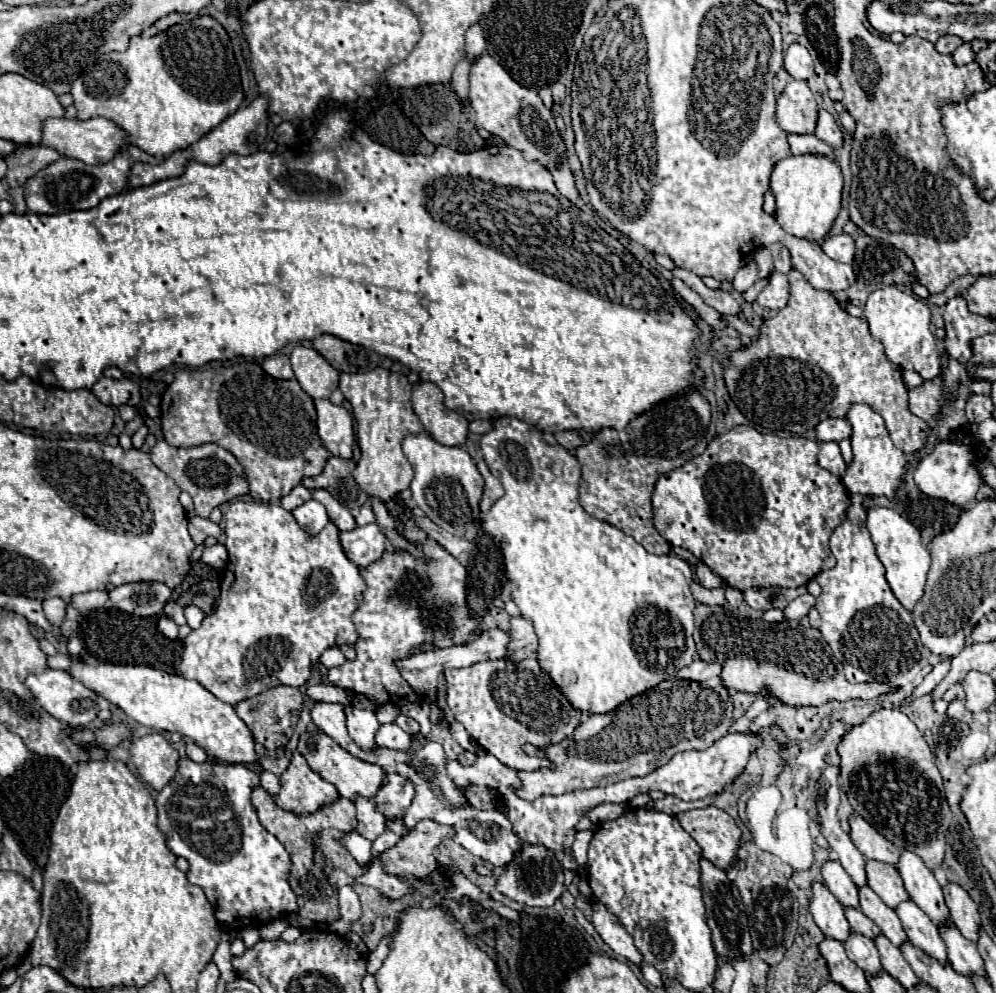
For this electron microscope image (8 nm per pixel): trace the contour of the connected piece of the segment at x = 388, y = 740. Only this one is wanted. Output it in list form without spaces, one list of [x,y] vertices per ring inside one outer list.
[[[382,724],[376,732],[376,744],[382,748],[394,750],[408,750],[410,748],[410,734],[406,734],[398,724]]]

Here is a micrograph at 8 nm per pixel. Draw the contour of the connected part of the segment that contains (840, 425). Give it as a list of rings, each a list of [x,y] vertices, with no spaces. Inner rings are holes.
[[[826,418],[816,426],[816,438],[820,442],[842,442],[852,432],[852,426],[846,418]]]

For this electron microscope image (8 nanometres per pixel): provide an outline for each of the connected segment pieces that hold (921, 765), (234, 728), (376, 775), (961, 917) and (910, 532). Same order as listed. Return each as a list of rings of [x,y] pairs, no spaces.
[[[880,708],[872,712],[862,724],[846,730],[838,744],[840,756],[840,786],[844,788],[854,812],[858,812],[866,822],[874,824],[882,836],[886,836],[894,846],[906,848],[920,858],[928,868],[942,864],[946,848],[946,830],[950,826],[950,808],[944,796],[944,784],[940,770],[936,768],[934,754],[930,752],[922,732],[916,724],[898,708]]]
[[[72,662],[66,670],[74,680],[82,682],[86,688],[104,696],[110,704],[118,706],[126,716],[136,720],[142,726],[178,732],[182,736],[192,738],[200,748],[204,748],[210,756],[220,758],[232,764],[252,764],[256,762],[254,738],[248,726],[236,716],[234,708],[214,694],[210,694],[204,686],[194,680],[186,680],[176,674],[166,674],[152,666],[132,666],[132,664],[88,664],[88,662]]]
[[[306,730],[306,732],[302,732],[300,738],[298,738],[298,744],[296,744],[296,752],[300,752],[306,758],[308,766],[316,774],[320,774],[324,780],[334,784],[342,798],[354,800],[354,796],[358,796],[358,794],[362,794],[366,798],[372,798],[372,794],[384,782],[384,770],[380,766],[370,764],[370,762],[362,762],[360,758],[348,754],[340,744],[336,744],[328,734],[320,732],[320,730]]]
[[[948,882],[946,886],[942,886],[942,890],[944,890],[944,900],[946,900],[946,906],[950,910],[952,922],[958,926],[958,930],[968,940],[976,942],[978,940],[978,928],[980,928],[978,906],[970,898],[970,894],[954,882]]]
[[[874,506],[868,510],[866,528],[876,546],[876,554],[886,568],[886,580],[888,580],[894,596],[906,610],[914,610],[914,606],[924,596],[926,574],[930,570],[930,552],[922,544],[920,532],[898,512],[890,510],[890,508],[882,508],[882,506]]]

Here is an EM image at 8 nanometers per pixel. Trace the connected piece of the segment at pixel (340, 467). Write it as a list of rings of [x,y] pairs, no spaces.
[[[330,456],[324,470],[322,470],[322,474],[318,474],[316,478],[306,478],[302,484],[306,488],[310,488],[310,490],[324,488],[336,500],[340,500],[344,506],[348,506],[350,510],[358,510],[366,502],[360,502],[358,484],[356,484],[356,480],[352,476],[354,466],[356,464],[352,460]]]

